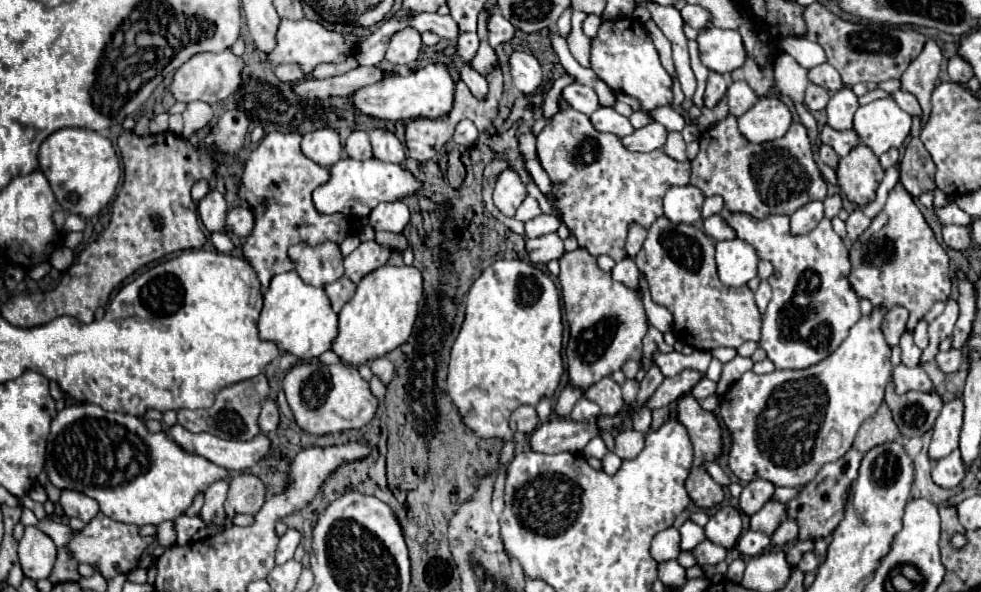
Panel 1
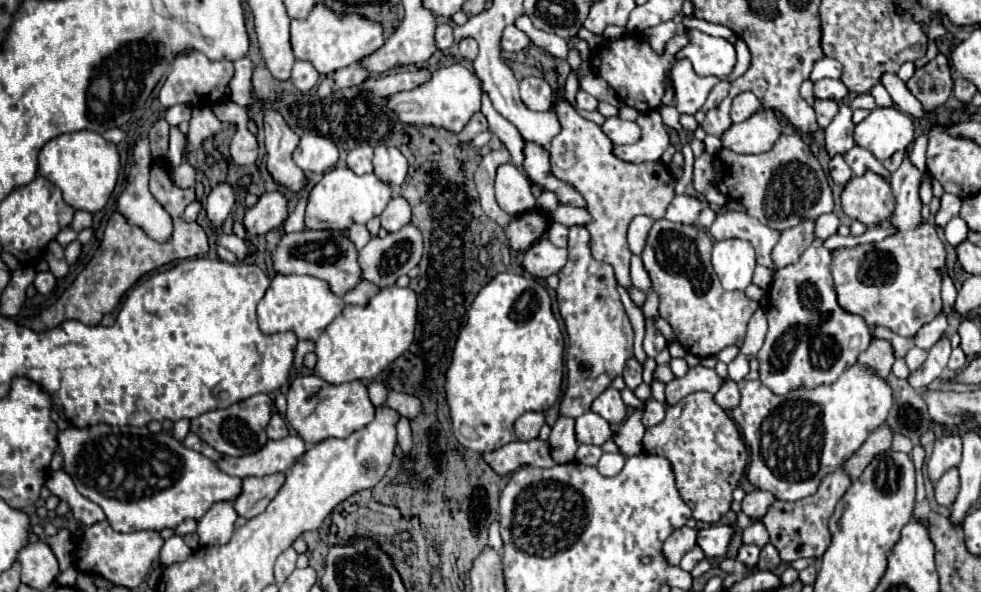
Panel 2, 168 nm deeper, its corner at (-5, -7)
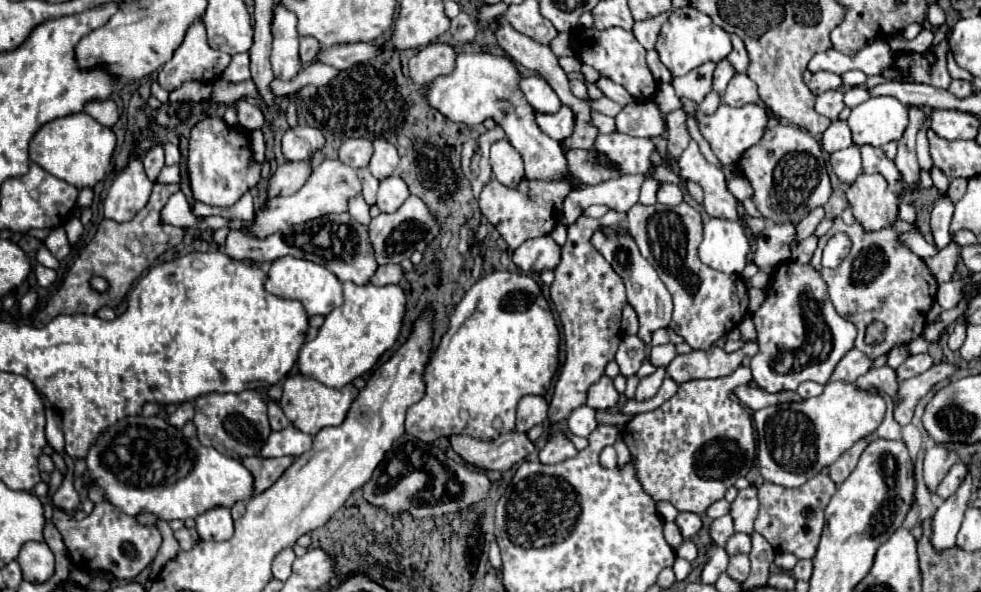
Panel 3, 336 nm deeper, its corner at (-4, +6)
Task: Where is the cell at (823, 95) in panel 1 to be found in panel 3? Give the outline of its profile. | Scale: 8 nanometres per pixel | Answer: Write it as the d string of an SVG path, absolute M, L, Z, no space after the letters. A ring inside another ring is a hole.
M842 89L826 91L816 97L816 111L828 119L836 119L838 113L844 109L844 93Z

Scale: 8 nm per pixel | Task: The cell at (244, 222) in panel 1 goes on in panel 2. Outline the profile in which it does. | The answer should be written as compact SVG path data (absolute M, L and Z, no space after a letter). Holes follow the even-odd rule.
M265 192L243 216L243 228L249 236L261 236L277 228L287 218L287 198L281 192Z

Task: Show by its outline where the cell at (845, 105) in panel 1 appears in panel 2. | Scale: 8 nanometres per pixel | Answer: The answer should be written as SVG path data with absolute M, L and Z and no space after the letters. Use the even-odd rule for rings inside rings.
M843 104L831 124L825 128L825 148L829 156L843 154L855 146L853 142L853 110L849 104Z

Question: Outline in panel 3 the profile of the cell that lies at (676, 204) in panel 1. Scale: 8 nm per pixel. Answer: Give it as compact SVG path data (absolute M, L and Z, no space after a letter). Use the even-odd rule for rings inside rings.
M660 183L658 193L656 193L656 199L662 205L678 205L682 201L682 191L674 183Z

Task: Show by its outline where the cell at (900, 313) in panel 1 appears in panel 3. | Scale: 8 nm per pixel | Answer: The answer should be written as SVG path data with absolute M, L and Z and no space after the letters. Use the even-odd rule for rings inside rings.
M850 349L850 353L846 353L846 357L842 357L842 361L836 365L830 381L850 381L850 383L854 383L870 367L872 367L872 361L864 353L860 353L858 349Z

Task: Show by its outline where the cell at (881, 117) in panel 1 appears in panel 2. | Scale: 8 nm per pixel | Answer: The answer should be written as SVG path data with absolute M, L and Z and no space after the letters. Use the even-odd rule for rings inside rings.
M875 108L863 122L855 126L855 144L869 150L877 160L887 160L891 158L897 150L905 152L909 144L913 142L913 120L905 112L897 108Z

